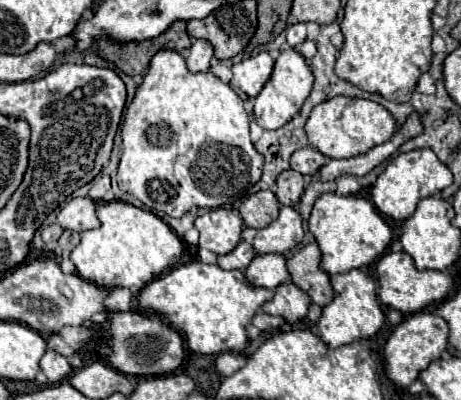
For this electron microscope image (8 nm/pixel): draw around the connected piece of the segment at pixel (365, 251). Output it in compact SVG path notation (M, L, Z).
M323 193L313 205L307 225L321 249L319 269L325 271L327 275L347 273L351 269L371 265L375 259L379 259L385 253L393 237L391 227L377 213L373 203L365 197L355 197L355 195L339 197L335 193Z

